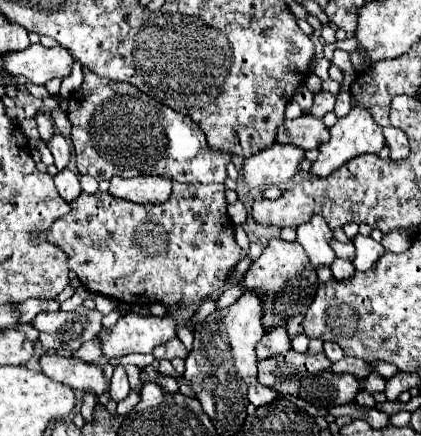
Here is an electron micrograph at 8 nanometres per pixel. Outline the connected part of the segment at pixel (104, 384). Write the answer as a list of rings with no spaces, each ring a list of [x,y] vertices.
[[[46,353],[40,359],[40,367],[50,379],[60,381],[72,389],[104,395],[110,387],[110,379],[104,375],[104,369],[100,365],[86,363],[82,359]]]

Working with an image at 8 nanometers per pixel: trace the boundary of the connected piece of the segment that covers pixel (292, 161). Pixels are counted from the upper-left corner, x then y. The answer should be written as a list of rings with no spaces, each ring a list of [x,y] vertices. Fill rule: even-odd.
[[[274,143],[258,155],[252,155],[244,163],[244,181],[250,187],[288,183],[304,161],[304,149],[294,145]]]

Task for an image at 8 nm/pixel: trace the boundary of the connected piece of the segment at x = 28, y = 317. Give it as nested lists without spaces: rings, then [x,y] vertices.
[[[50,299],[50,301],[24,301],[18,305],[18,311],[20,311],[20,323],[30,323],[38,313],[42,311],[58,311],[60,309],[60,303],[56,299]]]

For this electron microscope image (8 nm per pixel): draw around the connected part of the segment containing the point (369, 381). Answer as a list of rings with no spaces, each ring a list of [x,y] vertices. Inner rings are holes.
[[[370,373],[366,379],[364,379],[364,391],[368,391],[370,395],[378,393],[378,391],[384,391],[384,379],[378,375],[378,373]]]

